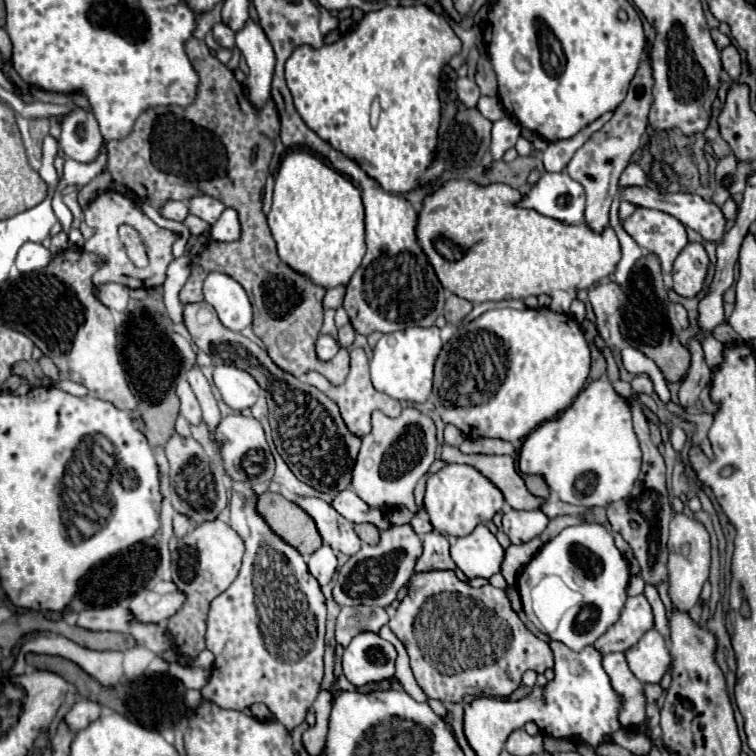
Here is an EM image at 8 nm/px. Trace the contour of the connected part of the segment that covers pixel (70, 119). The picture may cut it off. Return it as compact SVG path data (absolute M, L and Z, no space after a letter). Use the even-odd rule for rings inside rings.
M74 106L72 112L66 114L62 120L60 148L72 160L90 162L96 158L100 146L102 136L94 112Z

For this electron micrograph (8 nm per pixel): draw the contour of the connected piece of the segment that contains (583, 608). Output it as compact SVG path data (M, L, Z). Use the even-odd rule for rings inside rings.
M580 524L564 528L556 538L546 542L534 558L526 564L522 574L518 576L516 590L522 600L522 608L534 625L552 640L560 640L572 650L582 650L584 646L594 644L598 636L602 636L618 618L626 602L626 590L630 582L628 562L622 558L620 550L614 544L612 534L602 524ZM560 576L572 590L582 594L582 602L578 608L572 608L564 614L558 632L547 633L537 618L532 603L532 590L543 579Z

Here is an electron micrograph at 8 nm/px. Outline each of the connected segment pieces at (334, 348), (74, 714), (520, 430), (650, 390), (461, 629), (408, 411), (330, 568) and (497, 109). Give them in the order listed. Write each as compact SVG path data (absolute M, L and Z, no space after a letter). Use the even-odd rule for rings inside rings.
M320 336L318 338L318 342L316 342L316 354L318 354L318 358L322 362L332 360L336 356L336 352L338 352L338 344L336 344L336 340L332 336Z
M80 700L76 702L64 716L64 722L66 726L76 734L80 730L84 730L90 722L94 722L102 712L102 706L96 704L96 702L90 702L90 700Z
M494 308L458 328L442 346L434 366L434 390L430 400L440 418L446 424L458 426L468 438L484 436L522 442L536 426L552 420L572 404L586 384L588 370L590 348L580 324L572 316L552 312L550 308Z
M642 374L642 376L636 376L634 380L632 380L632 390L634 390L634 394L654 394L654 386L652 386L652 380L646 376L646 374Z
M454 572L414 574L408 584L408 596L402 600L400 610L396 610L396 616L388 626L398 638L402 638L404 646L408 648L414 678L428 698L444 702L460 702L466 694L508 698L522 684L522 674L526 670L544 674L546 670L554 668L550 644L536 638L524 626L504 590L498 590L490 584L472 588L466 582L458 580Z
M408 406L398 418L388 418L380 410L372 412L372 432L362 438L362 448L352 468L354 492L368 502L368 506L384 510L384 514L398 506L406 506L416 514L418 508L414 502L414 488L436 460L436 448L438 440L434 422L420 410Z
M322 544L314 554L306 558L306 564L310 574L320 582L320 586L324 586L332 580L332 574L336 570L336 556L328 544Z
M482 96L480 102L478 102L478 110L488 118L488 120L500 120L506 112L504 112L504 106L500 102L500 98L490 98L490 96Z

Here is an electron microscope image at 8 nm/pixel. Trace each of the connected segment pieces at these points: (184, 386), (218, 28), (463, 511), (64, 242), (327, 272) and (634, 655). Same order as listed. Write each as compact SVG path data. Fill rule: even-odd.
M182 378L176 386L176 394L180 398L180 414L190 422L190 424L198 424L200 418L202 418L202 410L200 410L200 404L190 388L190 384Z
M216 24L214 28L212 28L212 32L214 32L214 38L216 38L216 42L220 44L220 46L224 46L224 48L234 48L234 30L230 28L230 26L226 26L226 24Z
M446 464L438 472L430 474L426 480L426 494L424 494L424 508L430 518L430 524L436 534L442 536L466 536L478 524L492 520L492 516L502 510L504 496L502 492L478 470L466 464Z
M64 230L50 238L50 252L52 254L58 254L60 250L66 250L66 248L68 248L68 236L66 236Z
M296 150L282 160L274 184L274 202L268 214L268 226L276 240L280 260L292 266L292 270L304 274L310 282L316 282L316 286L324 286L324 290L346 286L366 252L364 217L358 188L340 172L330 168L322 158L312 156L306 150Z
M656 628L648 630L636 642L636 646L632 646L624 652L624 656L626 656L626 662L632 670L632 674L644 684L660 682L670 664L670 654L668 654L666 642Z

